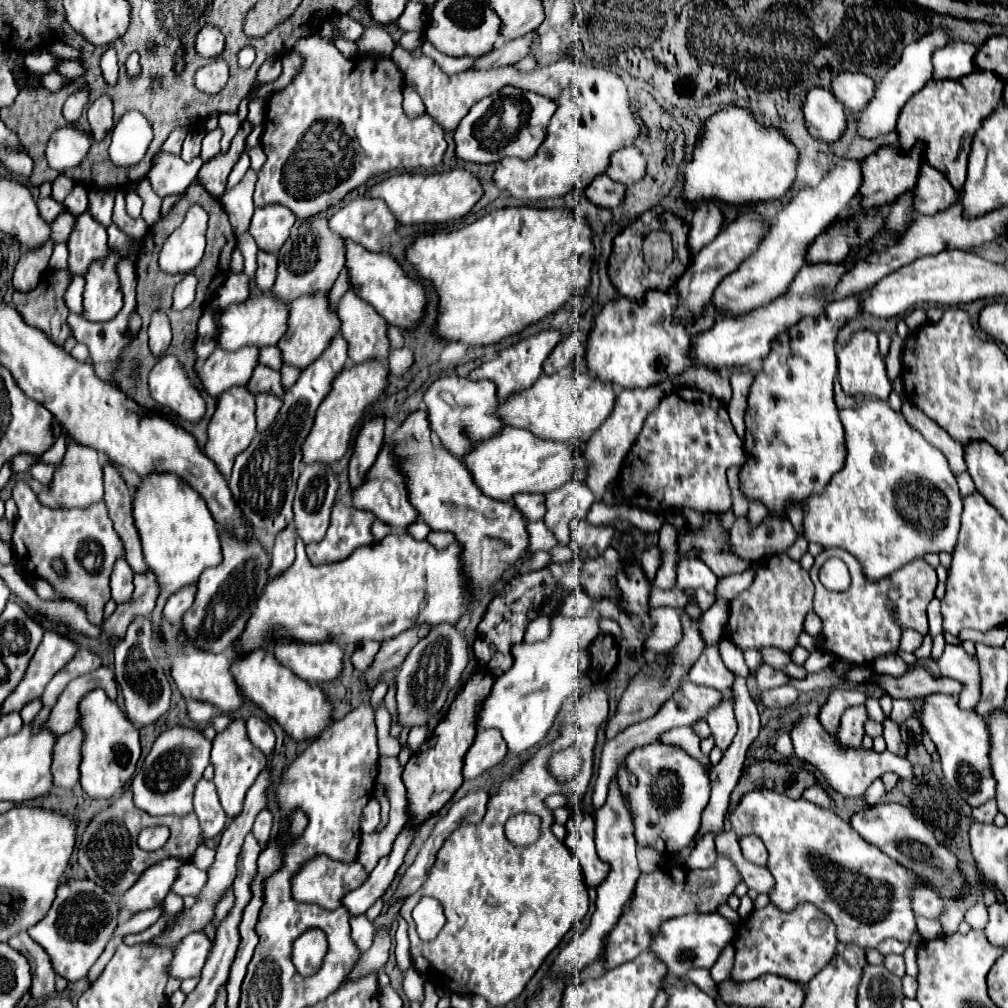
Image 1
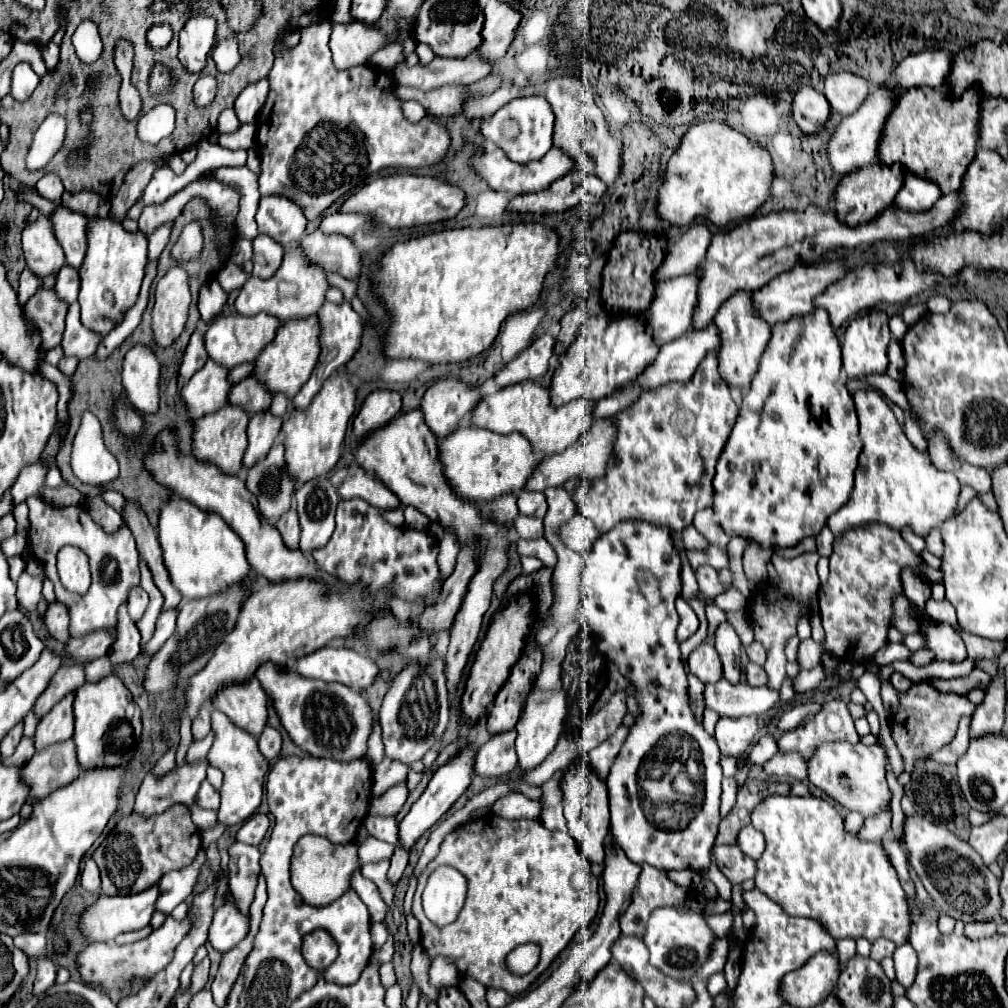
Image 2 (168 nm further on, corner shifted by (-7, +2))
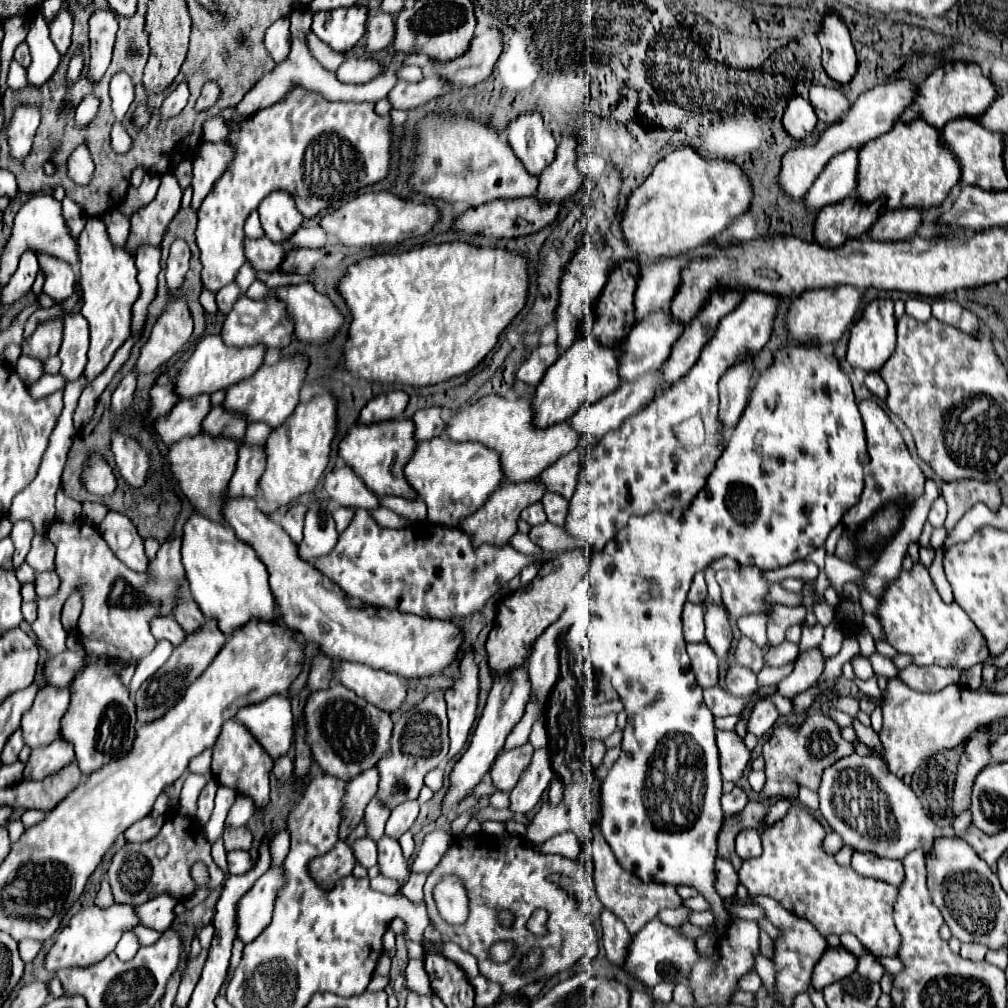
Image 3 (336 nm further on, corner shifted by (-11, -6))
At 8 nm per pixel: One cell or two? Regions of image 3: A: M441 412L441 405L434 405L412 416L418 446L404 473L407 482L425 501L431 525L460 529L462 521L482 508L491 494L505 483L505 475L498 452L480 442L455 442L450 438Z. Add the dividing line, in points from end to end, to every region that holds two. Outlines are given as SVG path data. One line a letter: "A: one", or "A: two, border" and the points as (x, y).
A: two, border (445, 433), (431, 438), (418, 442)

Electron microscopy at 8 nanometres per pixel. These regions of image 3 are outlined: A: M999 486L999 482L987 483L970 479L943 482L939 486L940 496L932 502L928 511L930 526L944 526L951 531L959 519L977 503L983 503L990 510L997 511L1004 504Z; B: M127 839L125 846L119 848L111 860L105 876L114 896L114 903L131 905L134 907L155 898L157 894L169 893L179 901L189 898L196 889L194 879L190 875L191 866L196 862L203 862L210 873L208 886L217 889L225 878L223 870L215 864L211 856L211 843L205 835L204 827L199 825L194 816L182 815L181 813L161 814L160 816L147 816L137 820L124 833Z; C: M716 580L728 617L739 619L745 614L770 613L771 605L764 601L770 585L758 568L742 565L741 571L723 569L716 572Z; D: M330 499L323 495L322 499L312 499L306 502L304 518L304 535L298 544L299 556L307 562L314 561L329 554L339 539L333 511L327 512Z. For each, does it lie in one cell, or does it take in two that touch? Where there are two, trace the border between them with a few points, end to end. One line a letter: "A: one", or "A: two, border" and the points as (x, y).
A: two, border (940, 495), (947, 506), (944, 525)
B: two, border (167, 814), (165, 821), (153, 837), (144, 841), (127, 841)
C: one
D: one

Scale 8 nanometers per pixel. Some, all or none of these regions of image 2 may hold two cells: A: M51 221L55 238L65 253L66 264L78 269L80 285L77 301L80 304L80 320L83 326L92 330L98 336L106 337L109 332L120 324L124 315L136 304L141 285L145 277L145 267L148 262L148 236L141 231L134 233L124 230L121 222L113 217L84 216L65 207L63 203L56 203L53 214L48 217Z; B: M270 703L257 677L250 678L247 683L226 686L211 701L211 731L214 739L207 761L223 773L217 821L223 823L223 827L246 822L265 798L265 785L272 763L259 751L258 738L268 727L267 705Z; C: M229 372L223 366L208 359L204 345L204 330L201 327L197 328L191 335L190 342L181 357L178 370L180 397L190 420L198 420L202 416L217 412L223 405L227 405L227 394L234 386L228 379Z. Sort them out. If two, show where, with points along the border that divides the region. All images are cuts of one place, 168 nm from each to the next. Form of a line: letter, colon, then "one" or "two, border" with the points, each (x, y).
A: two, border (88, 217), (85, 225), (86, 250), (78, 269)
B: two, border (211, 707), (218, 709), (236, 725), (257, 739)
C: two, border (208, 359), (194, 374), (180, 387)

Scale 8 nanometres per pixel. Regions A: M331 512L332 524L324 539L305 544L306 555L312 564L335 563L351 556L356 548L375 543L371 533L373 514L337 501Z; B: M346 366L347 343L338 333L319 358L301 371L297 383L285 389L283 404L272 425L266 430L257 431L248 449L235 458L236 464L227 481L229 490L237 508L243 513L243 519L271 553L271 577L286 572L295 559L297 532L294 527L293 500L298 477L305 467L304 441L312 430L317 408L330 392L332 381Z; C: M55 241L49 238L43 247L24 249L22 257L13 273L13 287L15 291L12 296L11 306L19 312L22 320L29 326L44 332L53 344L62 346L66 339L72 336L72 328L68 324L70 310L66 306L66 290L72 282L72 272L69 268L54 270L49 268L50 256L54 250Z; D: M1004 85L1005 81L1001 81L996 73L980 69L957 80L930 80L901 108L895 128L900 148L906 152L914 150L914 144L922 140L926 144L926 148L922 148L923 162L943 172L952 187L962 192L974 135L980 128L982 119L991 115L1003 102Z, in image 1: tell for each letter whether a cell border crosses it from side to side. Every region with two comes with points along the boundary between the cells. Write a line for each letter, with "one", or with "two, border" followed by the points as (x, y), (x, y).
A: one
B: two, border (293, 526), (286, 526), (275, 536), (271, 552)
C: two, border (49, 268), (42, 278), (30, 289), (25, 291), (15, 290)
D: one

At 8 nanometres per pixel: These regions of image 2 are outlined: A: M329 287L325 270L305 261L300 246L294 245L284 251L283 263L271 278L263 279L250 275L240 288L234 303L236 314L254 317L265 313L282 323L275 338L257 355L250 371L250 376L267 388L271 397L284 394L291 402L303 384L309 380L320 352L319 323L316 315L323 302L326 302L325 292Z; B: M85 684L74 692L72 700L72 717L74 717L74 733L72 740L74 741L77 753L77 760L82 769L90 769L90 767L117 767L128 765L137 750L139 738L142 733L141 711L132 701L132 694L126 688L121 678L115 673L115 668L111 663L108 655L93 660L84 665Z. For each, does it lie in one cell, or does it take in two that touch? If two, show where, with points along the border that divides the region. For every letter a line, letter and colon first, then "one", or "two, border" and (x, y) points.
A: two, border (315, 316), (293, 318), (282, 324)
B: two, border (114, 672), (101, 677), (97, 681), (86, 681)

